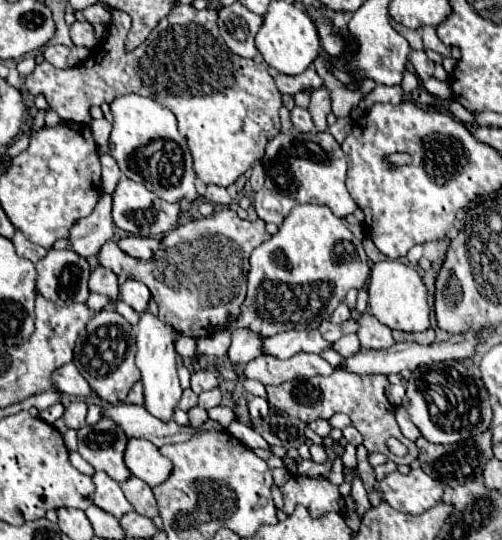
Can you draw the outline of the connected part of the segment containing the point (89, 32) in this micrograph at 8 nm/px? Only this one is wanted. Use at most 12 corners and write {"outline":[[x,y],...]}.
{"outline":[[90,23],[70,25],[74,45],[94,47],[94,29]]}

